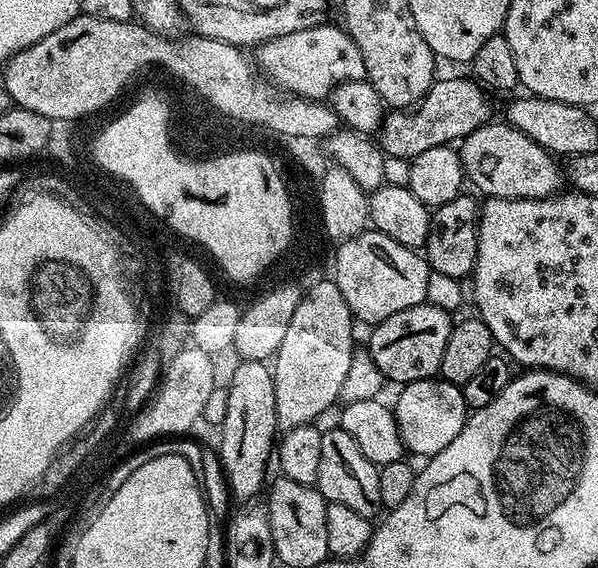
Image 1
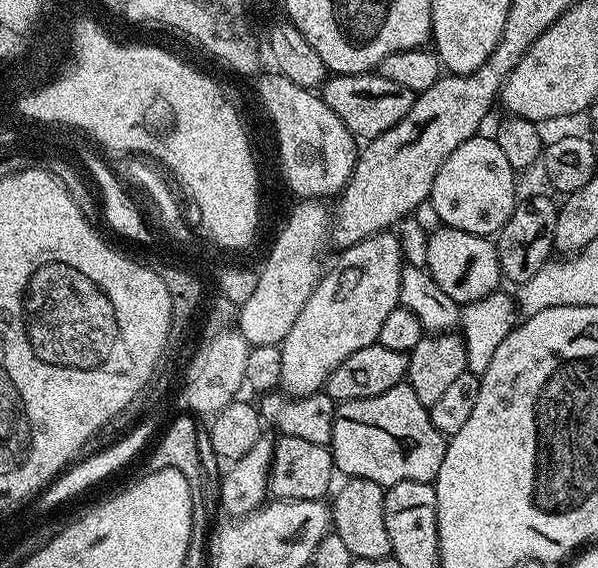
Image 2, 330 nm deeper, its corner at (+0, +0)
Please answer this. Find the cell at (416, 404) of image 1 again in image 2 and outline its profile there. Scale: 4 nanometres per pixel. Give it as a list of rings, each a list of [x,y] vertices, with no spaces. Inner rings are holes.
[[[407,382],[390,386],[386,394],[374,398],[346,400],[337,407],[332,431],[332,461],[344,478],[357,476],[378,482],[385,489],[398,482],[432,484],[442,466],[448,440],[430,422],[429,408],[418,402],[418,394]]]

